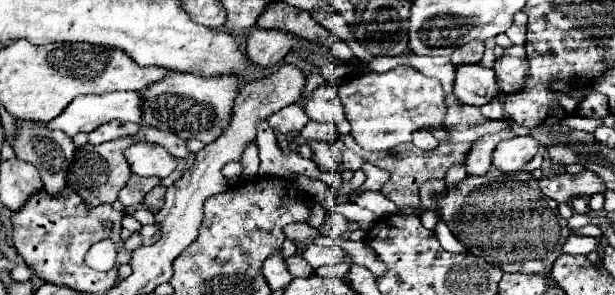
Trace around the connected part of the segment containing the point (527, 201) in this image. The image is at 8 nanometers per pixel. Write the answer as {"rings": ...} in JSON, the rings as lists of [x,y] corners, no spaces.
{"rings":[[[494,166],[484,176],[466,176],[458,184],[448,186],[444,196],[438,198],[436,214],[446,222],[450,232],[468,248],[470,254],[484,258],[502,272],[550,272],[550,264],[562,254],[562,246],[570,236],[570,228],[560,216],[558,204],[548,196],[542,196],[538,180],[534,180],[532,174],[504,174]]]}

